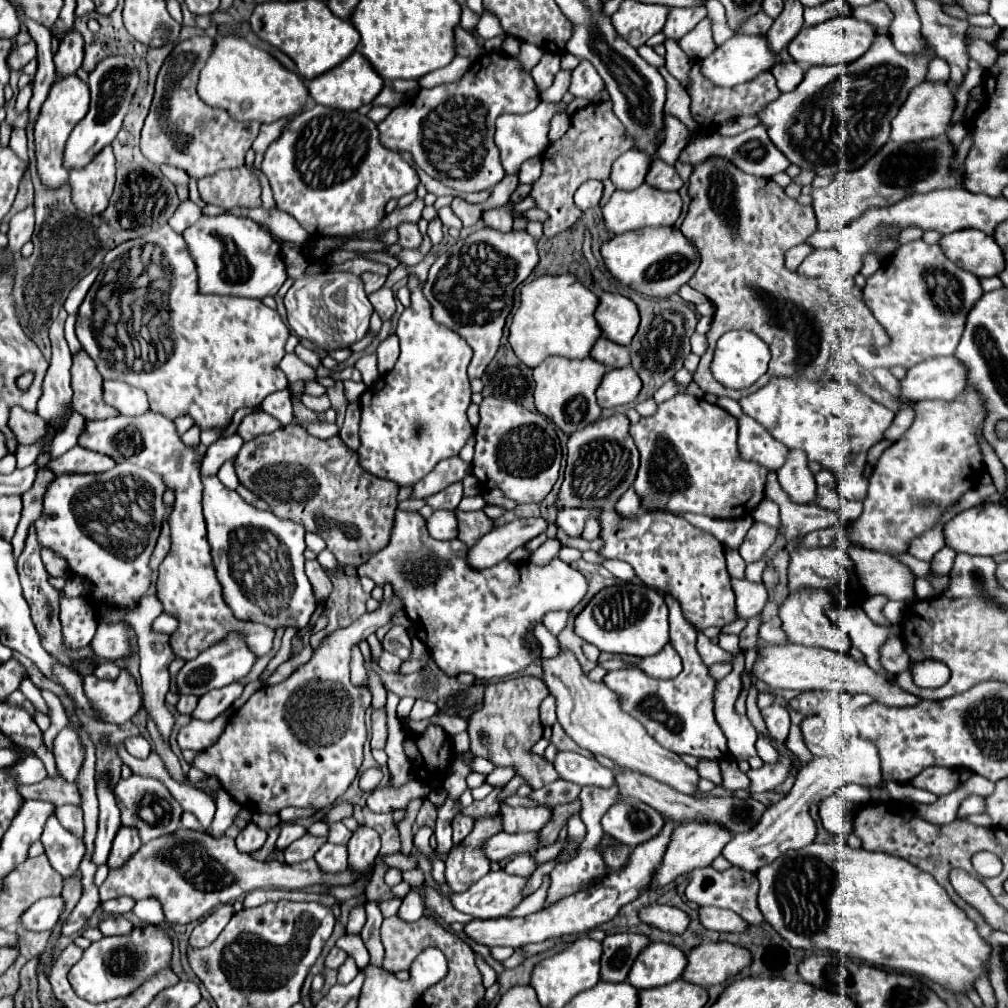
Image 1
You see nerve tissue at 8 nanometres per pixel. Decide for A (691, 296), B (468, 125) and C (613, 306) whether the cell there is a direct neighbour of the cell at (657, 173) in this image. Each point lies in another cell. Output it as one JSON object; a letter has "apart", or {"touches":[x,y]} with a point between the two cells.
{"A":"apart","B":"apart","C":"apart"}

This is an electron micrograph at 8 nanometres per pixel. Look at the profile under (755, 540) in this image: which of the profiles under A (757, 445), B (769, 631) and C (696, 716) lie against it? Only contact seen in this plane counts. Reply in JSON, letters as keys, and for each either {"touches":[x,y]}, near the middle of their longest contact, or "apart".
{"A":"apart","B":"apart","C":"apart"}

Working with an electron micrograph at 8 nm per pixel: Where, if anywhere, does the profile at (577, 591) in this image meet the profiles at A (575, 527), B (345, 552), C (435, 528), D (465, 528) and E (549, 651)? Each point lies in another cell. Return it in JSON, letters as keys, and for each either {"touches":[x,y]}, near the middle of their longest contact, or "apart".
{"A":"apart","B":{"touches":[385,543]},"C":{"touches":[435,537]},"D":{"touches":[463,542]},"E":{"touches":[534,627]}}

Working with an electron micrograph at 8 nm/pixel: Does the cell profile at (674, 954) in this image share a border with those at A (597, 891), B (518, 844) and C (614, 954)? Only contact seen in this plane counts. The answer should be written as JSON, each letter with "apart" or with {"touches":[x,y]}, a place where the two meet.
{"A":"apart","B":"apart","C":{"touches":[635,959]}}

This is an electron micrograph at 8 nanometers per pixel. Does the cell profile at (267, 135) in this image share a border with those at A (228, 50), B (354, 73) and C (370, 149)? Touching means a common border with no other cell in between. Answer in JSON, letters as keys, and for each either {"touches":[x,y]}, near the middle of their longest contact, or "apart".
{"A":{"touches":[277,119]},"B":"apart","C":{"touches":[278,136]}}

